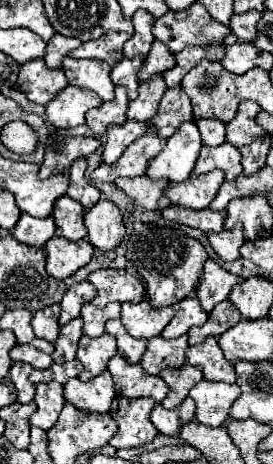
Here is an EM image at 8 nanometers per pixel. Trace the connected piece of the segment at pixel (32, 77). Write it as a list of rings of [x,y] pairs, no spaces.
[[[34,59],[20,65],[16,87],[34,103],[46,105],[58,91],[68,85],[62,69],[48,69],[44,59]]]

